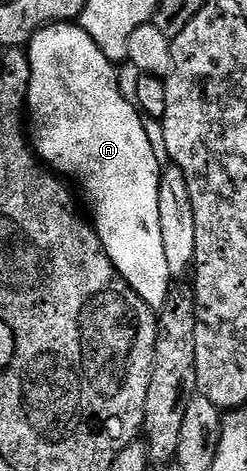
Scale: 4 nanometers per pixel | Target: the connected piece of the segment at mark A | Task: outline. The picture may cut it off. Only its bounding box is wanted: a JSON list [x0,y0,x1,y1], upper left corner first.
[26,23,172,310]

